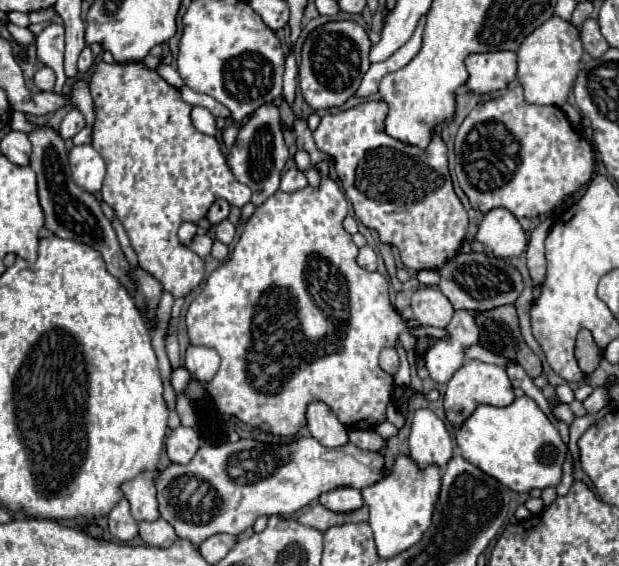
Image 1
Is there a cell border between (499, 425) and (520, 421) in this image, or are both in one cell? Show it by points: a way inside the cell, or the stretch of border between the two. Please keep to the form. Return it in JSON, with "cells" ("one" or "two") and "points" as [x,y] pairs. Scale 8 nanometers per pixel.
{"cells":"one","points":[[510,426]]}

